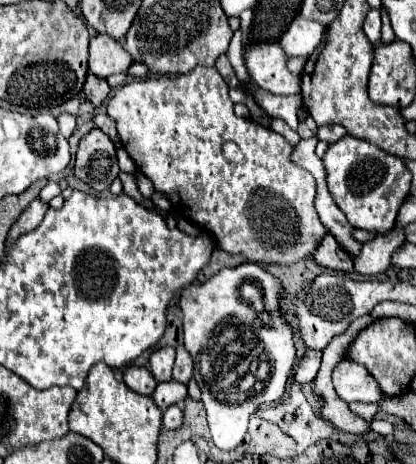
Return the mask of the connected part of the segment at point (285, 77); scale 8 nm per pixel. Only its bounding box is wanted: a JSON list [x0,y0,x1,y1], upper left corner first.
[244,42,300,94]

